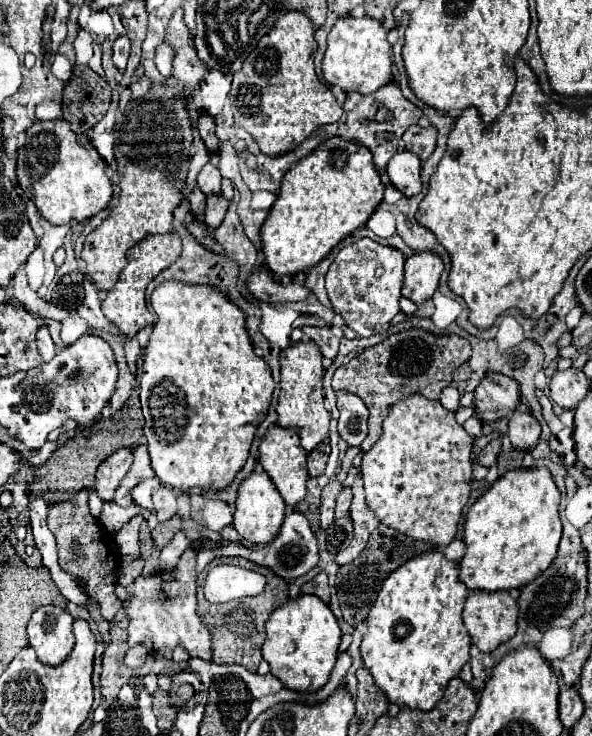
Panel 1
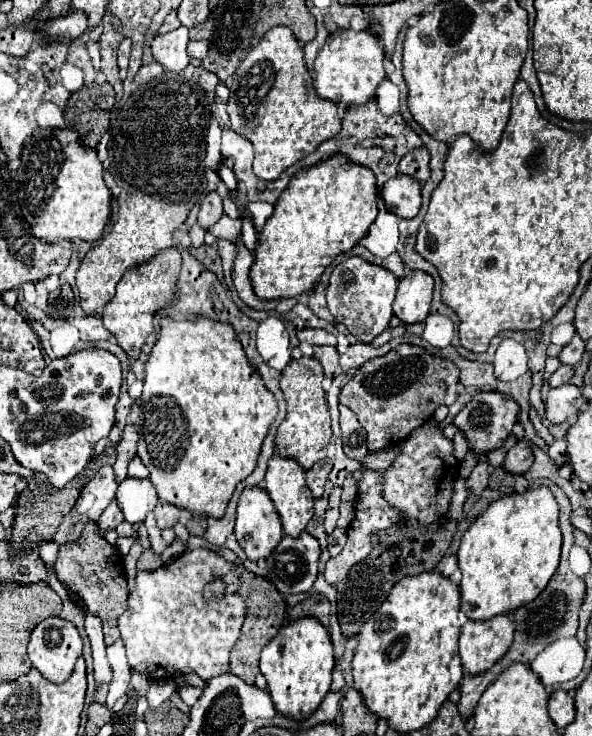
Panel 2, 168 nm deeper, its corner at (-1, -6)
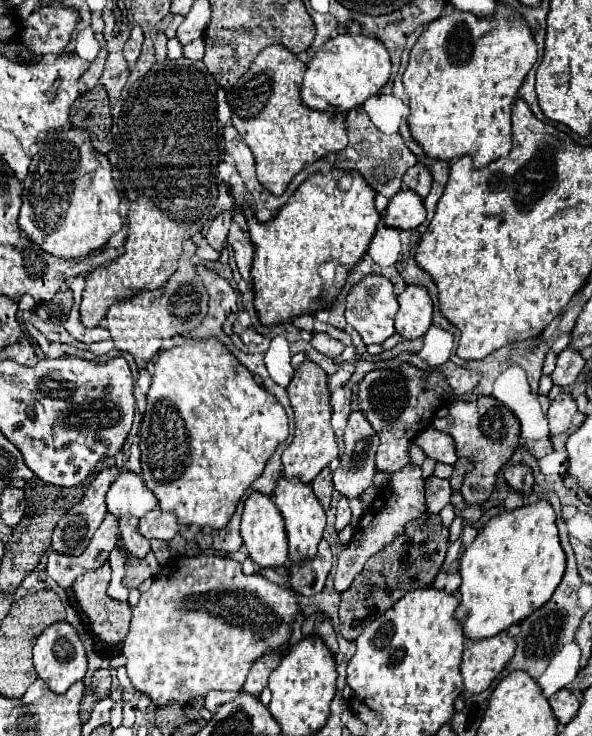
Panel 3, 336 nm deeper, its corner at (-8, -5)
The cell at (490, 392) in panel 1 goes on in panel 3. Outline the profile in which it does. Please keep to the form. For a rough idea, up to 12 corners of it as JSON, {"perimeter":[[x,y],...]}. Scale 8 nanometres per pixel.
{"perimeter":[[494,397],[454,399],[434,427],[474,469],[462,497],[482,505],[518,447],[520,423]]}

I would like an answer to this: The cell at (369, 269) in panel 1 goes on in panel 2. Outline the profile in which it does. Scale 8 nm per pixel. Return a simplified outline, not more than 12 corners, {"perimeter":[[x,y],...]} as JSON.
{"perimeter":[[359,256],[337,264],[327,306],[359,340],[393,318],[399,280]]}

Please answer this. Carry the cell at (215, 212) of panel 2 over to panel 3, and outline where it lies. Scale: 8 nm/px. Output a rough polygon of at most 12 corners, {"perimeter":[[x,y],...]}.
{"perimeter":[[230,213],[212,221],[206,239],[218,253],[228,237]]}

